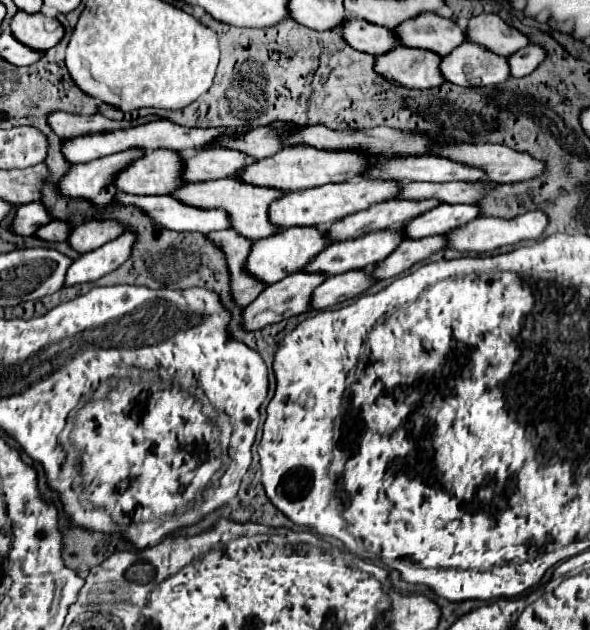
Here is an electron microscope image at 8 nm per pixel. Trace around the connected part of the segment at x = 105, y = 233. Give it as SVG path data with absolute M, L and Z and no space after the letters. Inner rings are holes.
M90 220L90 222L84 222L82 226L76 226L68 242L74 250L84 254L114 240L124 232L124 228L126 226L122 226L122 222L116 222L116 220Z

